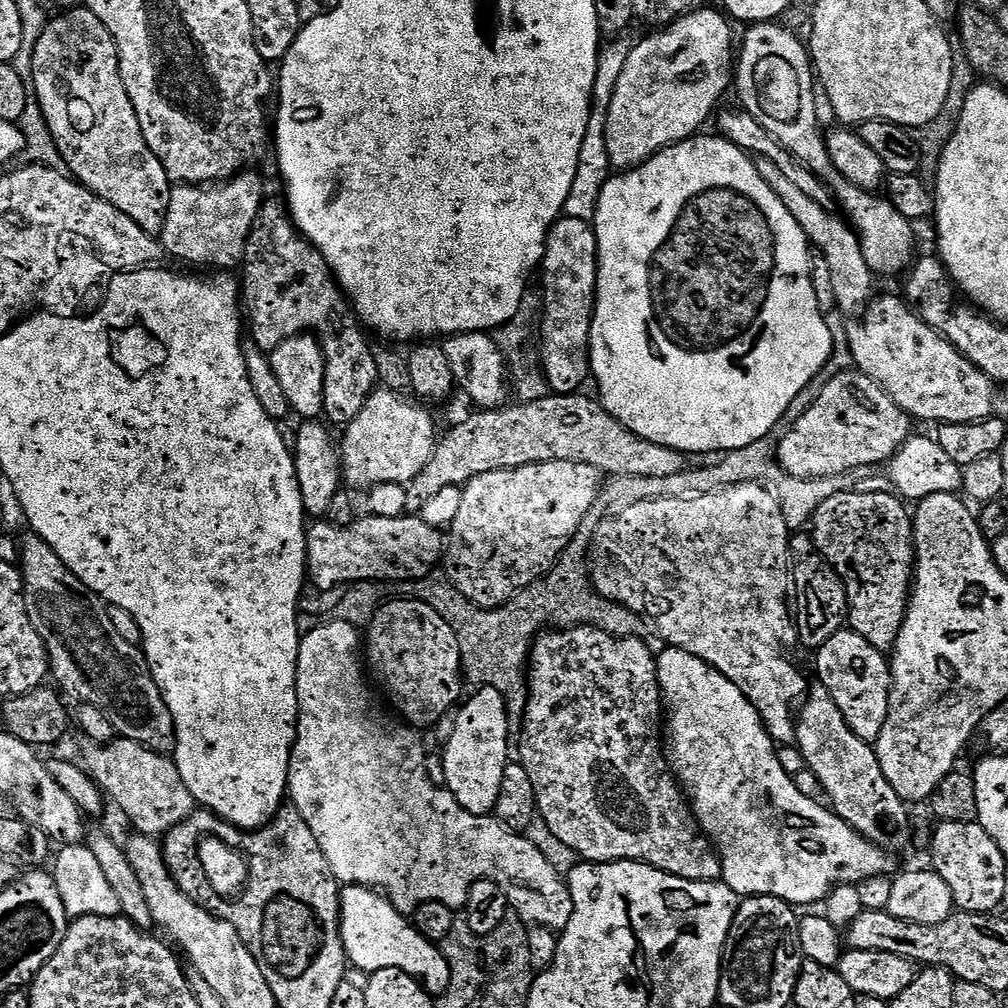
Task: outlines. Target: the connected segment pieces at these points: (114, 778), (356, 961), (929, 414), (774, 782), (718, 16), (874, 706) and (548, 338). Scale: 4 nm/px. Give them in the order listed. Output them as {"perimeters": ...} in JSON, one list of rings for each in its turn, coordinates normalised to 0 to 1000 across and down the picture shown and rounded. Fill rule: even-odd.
{"perimeters":[[[[116,732],[110,738],[84,737],[82,761],[96,777],[101,786],[121,804],[135,821],[136,826],[152,831],[166,828],[190,809],[195,796],[185,784],[181,768],[177,768],[174,755],[163,749],[149,745],[132,734]]],[[[356,879],[342,880],[337,886],[337,926],[346,957],[350,961],[358,960],[361,966],[375,962],[399,962],[410,968],[426,988],[439,988],[448,969],[439,943],[420,930],[410,914],[384,893],[378,894],[378,897],[353,897],[368,889],[371,889],[370,882]]],[[[892,293],[872,294],[857,307],[857,321],[841,321],[848,364],[875,383],[890,403],[910,418],[926,417],[926,422],[932,423],[981,416],[988,405],[990,385],[986,378],[974,371],[942,338],[919,323]]],[[[660,642],[658,646],[659,648],[656,646],[651,652],[651,668],[657,688],[657,702],[661,707],[661,730],[662,733],[663,730],[667,733],[667,742],[665,738],[665,761],[680,791],[685,795],[685,801],[690,810],[691,815],[694,816],[695,823],[706,834],[713,848],[714,858],[718,864],[717,876],[722,877],[724,883],[730,885],[731,890],[767,889],[787,899],[810,896],[810,898],[813,898],[820,893],[826,881],[832,881],[835,877],[848,879],[854,877],[856,873],[862,873],[868,869],[880,869],[886,864],[884,862],[886,850],[882,846],[878,845],[876,841],[867,839],[859,831],[855,831],[855,827],[846,823],[834,810],[830,810],[825,805],[824,801],[818,800],[816,797],[813,799],[812,795],[805,794],[790,779],[793,777],[787,771],[782,770],[780,764],[776,764],[771,739],[758,722],[756,712],[750,707],[748,700],[744,700],[740,688],[736,688],[736,685],[732,685],[732,681],[728,681],[728,677],[724,677],[719,671],[712,669],[712,665],[708,665],[703,659],[696,657],[696,653],[688,653],[688,649],[681,649],[681,645]]],[[[699,6],[675,17],[658,30],[648,31],[651,32],[648,36],[641,37],[626,49],[601,115],[601,147],[608,168],[633,167],[666,143],[687,138],[702,118],[702,122],[707,118],[710,102],[717,97],[721,87],[723,90],[728,79],[728,44],[726,48],[726,28],[722,24],[726,25],[717,11],[709,12],[705,6]]],[[[844,625],[828,627],[813,643],[809,651],[810,667],[813,670],[811,671],[813,678],[818,679],[823,685],[823,692],[827,692],[827,696],[831,696],[831,704],[835,704],[835,712],[839,712],[839,720],[843,720],[843,724],[847,724],[847,728],[851,728],[851,732],[855,732],[863,739],[868,739],[869,734],[875,728],[875,720],[879,720],[883,700],[885,665],[882,652],[878,648],[872,647],[867,641],[863,641],[863,637],[859,637],[859,633],[855,633],[855,629]]],[[[561,213],[549,222],[544,229],[544,238],[540,241],[540,295],[539,310],[534,316],[536,333],[534,342],[536,345],[536,363],[540,367],[541,377],[547,388],[553,393],[574,390],[579,380],[584,380],[585,366],[587,363],[587,313],[591,311],[591,277],[593,276],[593,240],[591,239],[591,227],[582,218]]]]}

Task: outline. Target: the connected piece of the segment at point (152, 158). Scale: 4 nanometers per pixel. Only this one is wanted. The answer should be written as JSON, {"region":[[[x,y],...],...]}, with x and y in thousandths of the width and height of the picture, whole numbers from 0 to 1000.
{"region":[[[82,6],[64,11],[64,16],[49,19],[32,51],[32,80],[34,94],[42,113],[54,133],[54,141],[62,153],[66,170],[94,194],[109,200],[113,208],[121,208],[125,216],[133,216],[141,228],[153,236],[163,229],[165,208],[169,204],[172,182],[167,178],[161,161],[145,145],[141,125],[137,125],[137,113],[125,93],[125,85],[119,72],[117,46],[111,40],[109,30],[97,22],[97,18]]]}

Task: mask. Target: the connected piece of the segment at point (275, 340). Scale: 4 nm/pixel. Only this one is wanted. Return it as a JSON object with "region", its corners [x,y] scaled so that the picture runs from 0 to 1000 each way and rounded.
{"region":[[[263,197],[256,210],[246,237],[246,247],[240,263],[240,302],[244,307],[244,321],[250,324],[249,340],[255,341],[261,349],[270,349],[280,343],[286,335],[309,331],[317,338],[323,361],[323,399],[321,413],[326,422],[344,423],[359,411],[359,403],[374,388],[375,363],[371,341],[365,338],[366,330],[359,324],[348,301],[333,281],[329,265],[319,252],[294,226],[290,211],[281,197]]]}

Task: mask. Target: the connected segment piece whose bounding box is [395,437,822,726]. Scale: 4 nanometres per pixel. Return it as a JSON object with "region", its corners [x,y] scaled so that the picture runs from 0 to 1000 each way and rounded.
{"region":[[[758,434],[752,438],[745,439],[742,443],[734,443],[730,447],[719,449],[710,462],[700,462],[698,464],[682,464],[677,469],[669,470],[661,474],[645,473],[608,473],[604,475],[595,486],[594,494],[589,502],[585,504],[581,514],[577,514],[577,520],[570,528],[569,534],[560,543],[560,548],[552,561],[542,568],[537,575],[531,575],[525,583],[520,583],[512,592],[496,603],[475,603],[473,599],[466,598],[461,591],[447,579],[438,577],[432,579],[432,574],[422,573],[420,575],[399,575],[392,580],[392,590],[397,593],[408,593],[418,595],[427,600],[450,625],[454,633],[454,645],[456,646],[456,661],[461,672],[469,675],[469,680],[478,683],[489,683],[498,688],[498,692],[504,701],[504,717],[512,720],[519,715],[520,701],[524,698],[524,656],[528,650],[528,641],[532,637],[532,632],[541,625],[559,625],[562,623],[585,622],[597,625],[601,629],[609,632],[624,630],[623,614],[628,614],[629,608],[617,599],[610,599],[607,595],[594,591],[587,581],[585,570],[585,541],[593,522],[608,505],[607,500],[613,499],[614,503],[628,501],[632,498],[652,496],[653,494],[673,493],[686,494],[688,492],[699,492],[702,489],[711,488],[712,485],[722,484],[724,481],[741,480],[743,478],[757,478],[763,481],[768,479],[776,480],[779,484],[777,495],[788,498],[790,505],[794,506],[798,502],[798,491],[810,490],[815,484],[814,479],[809,476],[790,475],[786,471],[780,471],[770,457],[771,439],[763,434]]]}

